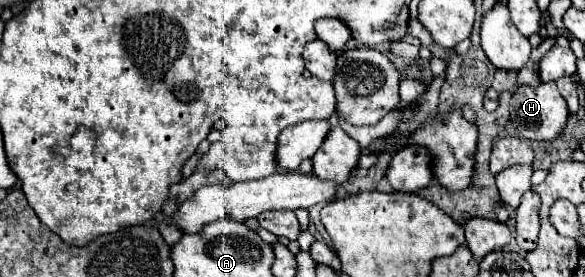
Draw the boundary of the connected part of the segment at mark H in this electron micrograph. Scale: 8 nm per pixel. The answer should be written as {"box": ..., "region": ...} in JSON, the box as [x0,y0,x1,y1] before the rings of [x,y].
{"box":[511,82,569,142],"region":[[[547,82],[539,86],[515,86],[511,96],[511,124],[517,128],[521,138],[551,142],[565,128],[567,116],[569,116],[567,102],[559,94],[555,82]]]}

